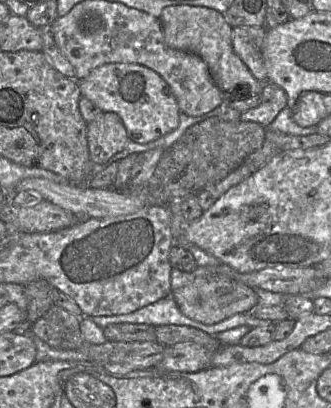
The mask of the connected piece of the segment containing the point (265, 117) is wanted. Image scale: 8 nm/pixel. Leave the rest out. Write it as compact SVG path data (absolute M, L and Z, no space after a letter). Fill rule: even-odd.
M265 83L260 104L242 113L240 120L256 122L267 128L285 107L287 107L285 91L274 83Z

